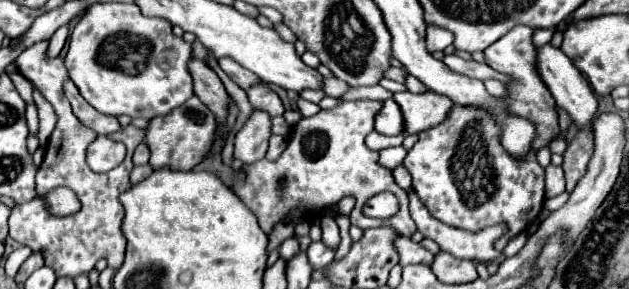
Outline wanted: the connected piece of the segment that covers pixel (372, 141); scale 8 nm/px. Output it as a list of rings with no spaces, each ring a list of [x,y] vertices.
[[[372,131],[372,133],[366,137],[366,145],[368,145],[370,149],[374,149],[374,151],[382,151],[382,149],[386,149],[386,147],[402,145],[402,141],[404,141],[404,133],[390,137],[390,135],[382,135],[382,133]]]

